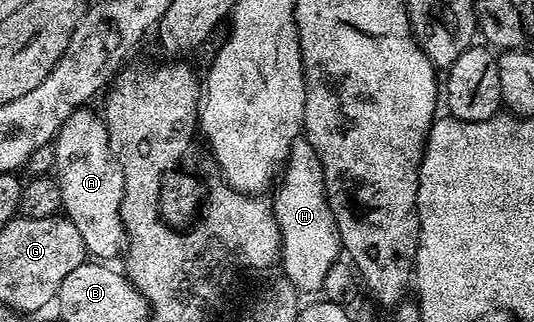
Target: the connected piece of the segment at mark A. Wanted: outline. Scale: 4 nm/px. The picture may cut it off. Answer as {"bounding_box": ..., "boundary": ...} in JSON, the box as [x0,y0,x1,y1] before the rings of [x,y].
{"bounding_box":[52,107,126,262],"boundary":[[[89,107],[77,108],[52,141],[54,168],[62,194],[62,212],[65,219],[80,230],[84,246],[91,257],[102,262],[114,262],[123,255],[126,243],[126,226],[122,221],[126,183],[124,170],[110,145],[105,119]]]}

